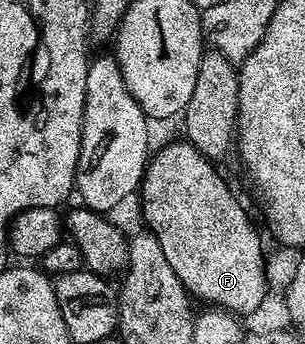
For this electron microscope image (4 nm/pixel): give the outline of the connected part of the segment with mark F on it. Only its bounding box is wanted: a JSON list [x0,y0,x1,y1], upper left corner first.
[140,142,266,317]

